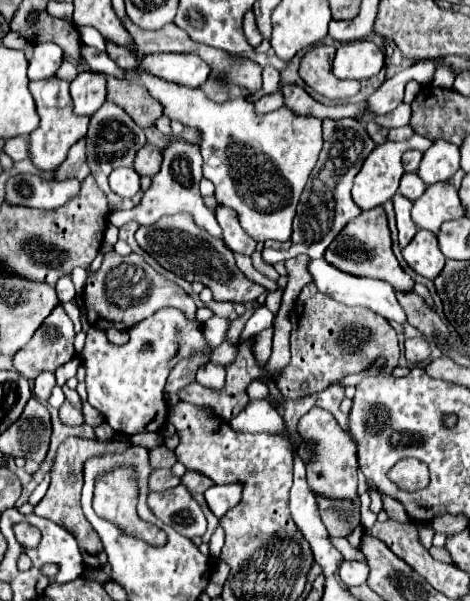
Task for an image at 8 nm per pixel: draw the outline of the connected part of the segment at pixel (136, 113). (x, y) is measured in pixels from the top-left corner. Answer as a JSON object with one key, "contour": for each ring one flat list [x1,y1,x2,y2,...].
{"contour":[[106,78,106,100,118,104,140,128,152,126,156,118,162,114,162,104,150,96,150,92,140,82,130,80,118,80,118,78]]}

